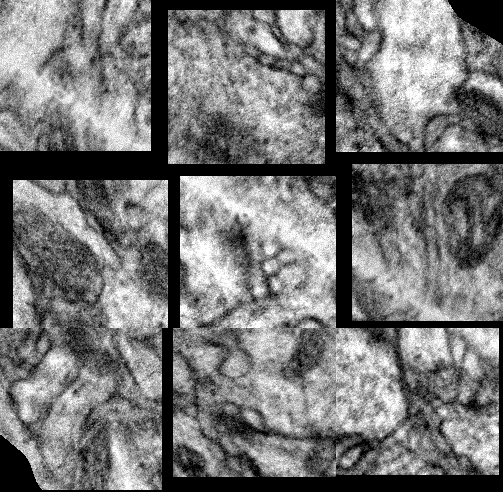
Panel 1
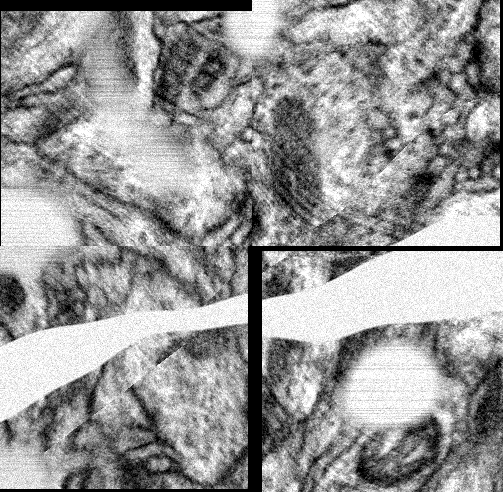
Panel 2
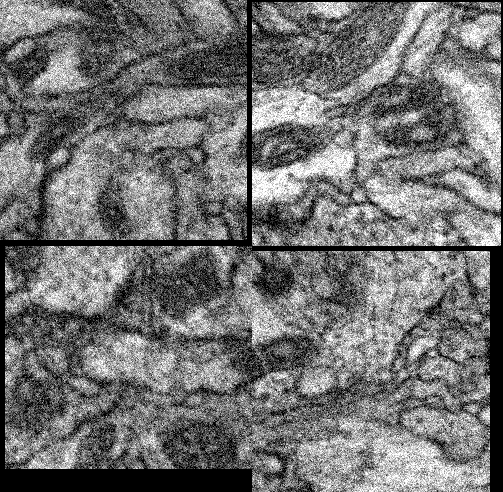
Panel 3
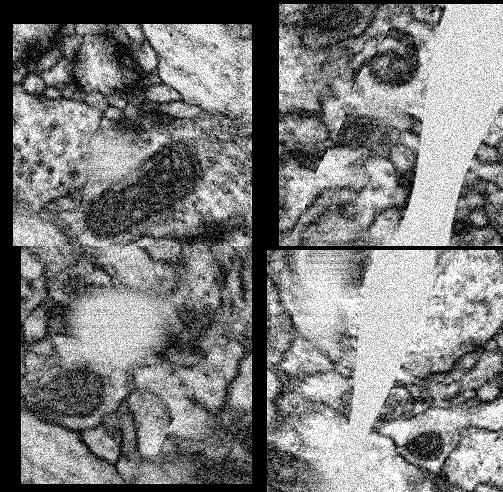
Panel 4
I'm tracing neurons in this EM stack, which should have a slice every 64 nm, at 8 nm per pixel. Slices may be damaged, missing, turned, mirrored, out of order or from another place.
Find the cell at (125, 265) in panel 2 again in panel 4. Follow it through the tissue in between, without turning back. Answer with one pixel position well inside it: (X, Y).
(415, 364)

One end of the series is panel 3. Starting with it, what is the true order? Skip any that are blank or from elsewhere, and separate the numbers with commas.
3, 1, 2, 4

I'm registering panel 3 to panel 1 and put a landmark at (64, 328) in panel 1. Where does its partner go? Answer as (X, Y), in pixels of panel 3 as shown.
(260, 55)

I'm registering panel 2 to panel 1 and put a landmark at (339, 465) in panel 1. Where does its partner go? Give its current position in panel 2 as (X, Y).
(146, 463)

